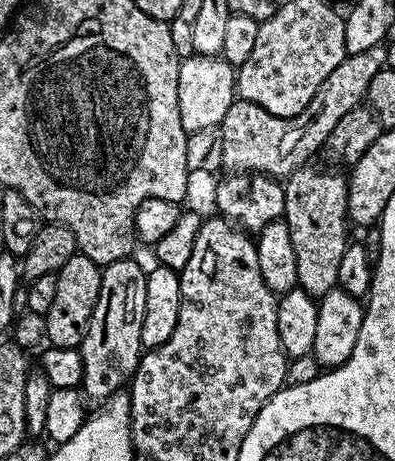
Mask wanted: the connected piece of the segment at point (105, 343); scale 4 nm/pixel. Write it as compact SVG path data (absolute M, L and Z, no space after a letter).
M135 258L119 259L101 270L102 285L90 329L79 345L84 370L82 391L89 400L107 401L129 382L140 364L142 317L146 314L146 281L148 271L135 263Z

